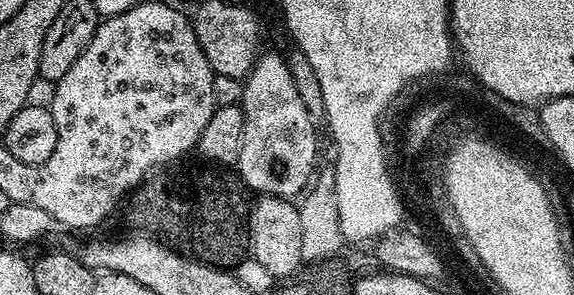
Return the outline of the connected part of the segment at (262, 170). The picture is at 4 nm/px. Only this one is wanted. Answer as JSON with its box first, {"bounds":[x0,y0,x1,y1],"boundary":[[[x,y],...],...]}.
{"bounds":[237,53,318,199],"boundary":[[[259,53],[241,88],[242,146],[238,150],[237,177],[258,196],[271,194],[293,199],[301,195],[315,173],[313,162],[318,154],[318,138],[289,64],[278,54]]]}

